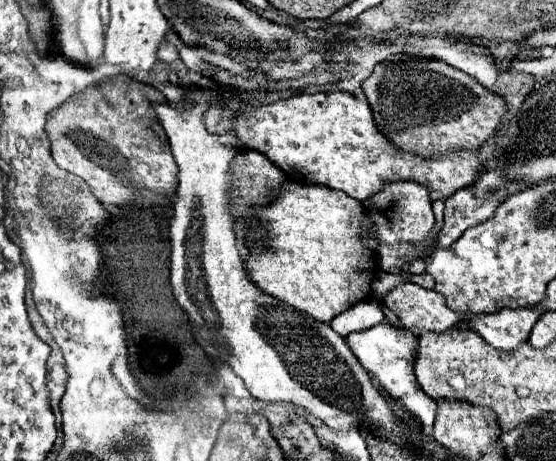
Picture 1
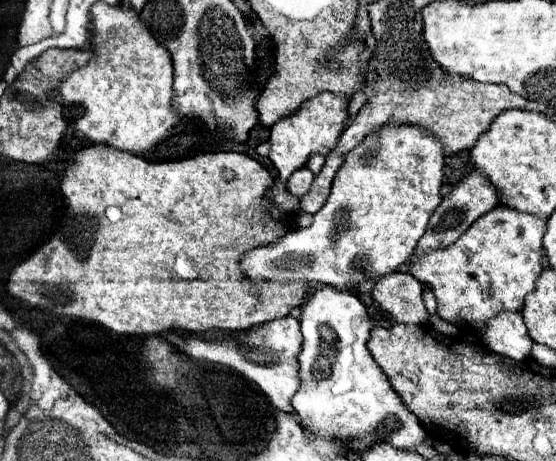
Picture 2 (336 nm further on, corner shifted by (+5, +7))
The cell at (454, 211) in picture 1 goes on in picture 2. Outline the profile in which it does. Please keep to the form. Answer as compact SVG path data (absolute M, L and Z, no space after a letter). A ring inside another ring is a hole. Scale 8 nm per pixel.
M480 170L468 172L460 182L456 182L452 186L450 194L446 198L442 198L440 206L436 208L436 212L432 214L432 218L428 222L428 230L426 230L424 238L420 238L420 246L416 248L416 254L412 256L412 260L420 258L428 250L438 250L438 248L446 248L446 246L454 244L480 216L484 216L486 212L490 212L496 206L498 206L498 192L494 190L492 182L488 178L484 178L484 172L480 172Z

